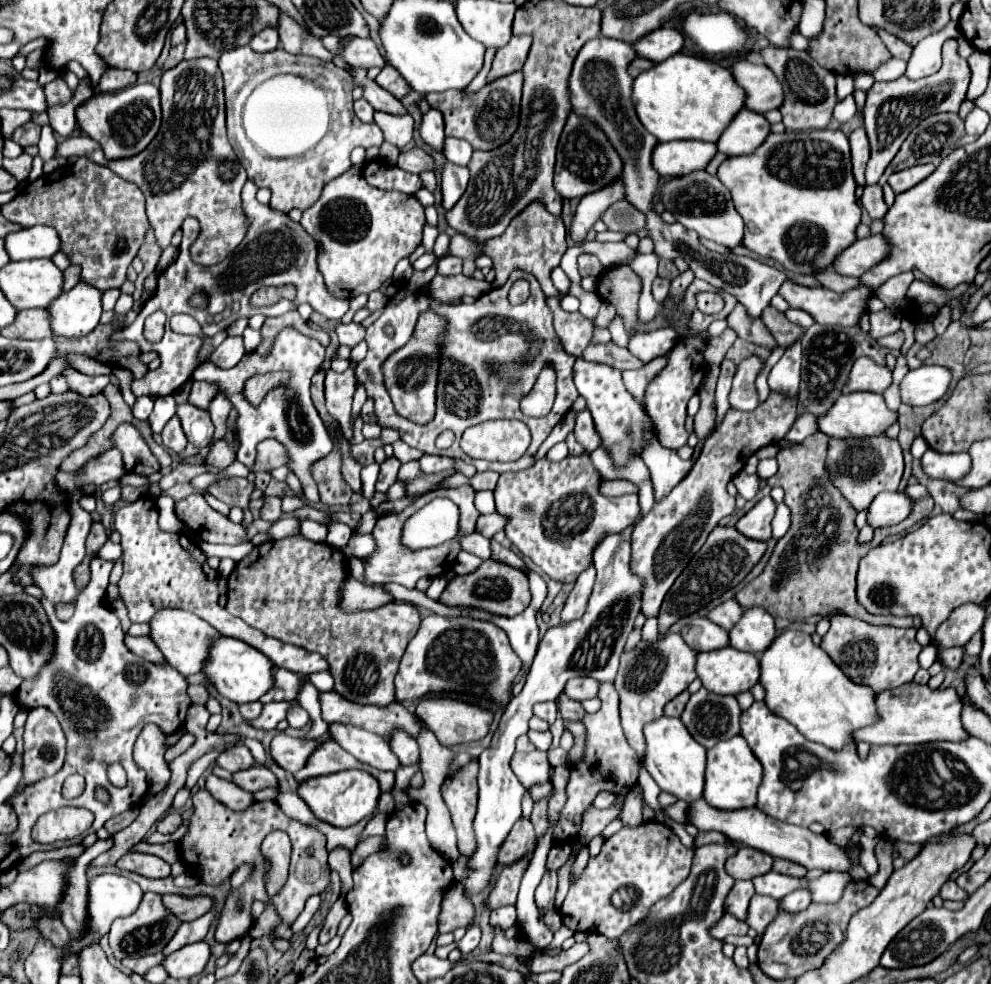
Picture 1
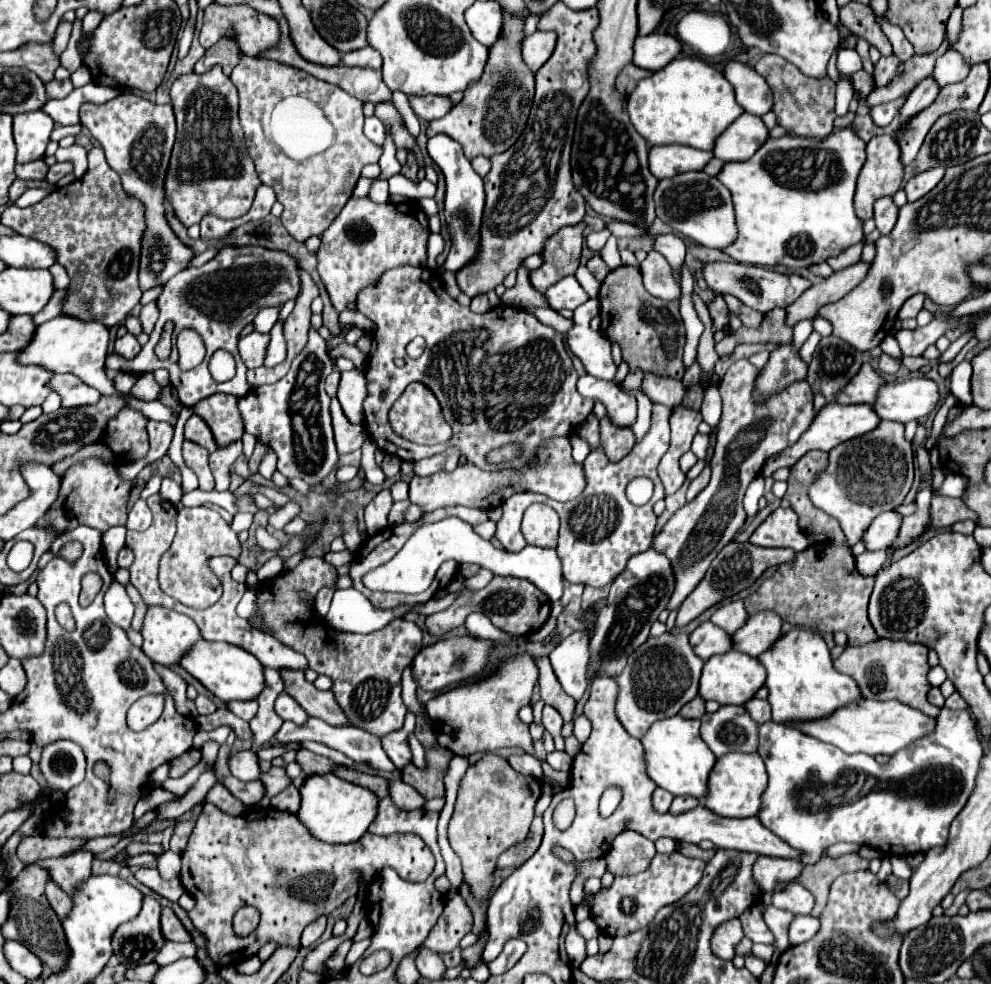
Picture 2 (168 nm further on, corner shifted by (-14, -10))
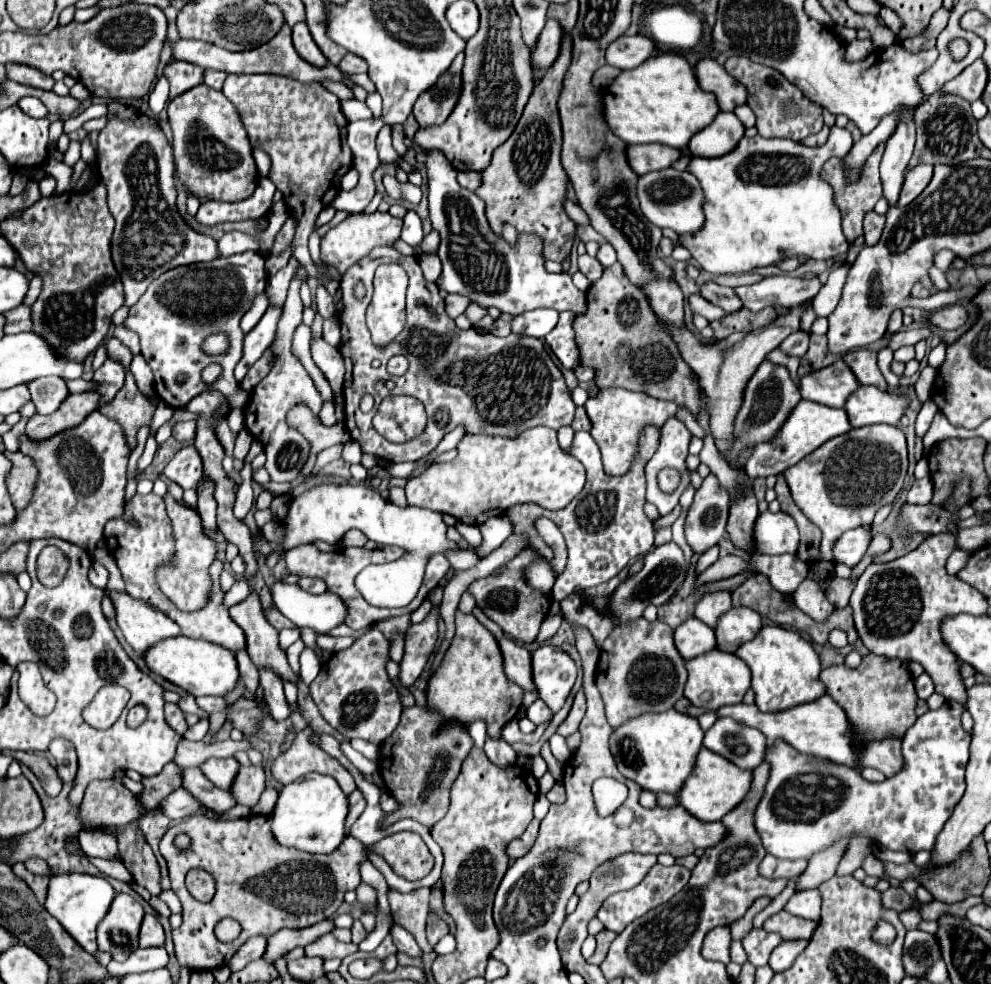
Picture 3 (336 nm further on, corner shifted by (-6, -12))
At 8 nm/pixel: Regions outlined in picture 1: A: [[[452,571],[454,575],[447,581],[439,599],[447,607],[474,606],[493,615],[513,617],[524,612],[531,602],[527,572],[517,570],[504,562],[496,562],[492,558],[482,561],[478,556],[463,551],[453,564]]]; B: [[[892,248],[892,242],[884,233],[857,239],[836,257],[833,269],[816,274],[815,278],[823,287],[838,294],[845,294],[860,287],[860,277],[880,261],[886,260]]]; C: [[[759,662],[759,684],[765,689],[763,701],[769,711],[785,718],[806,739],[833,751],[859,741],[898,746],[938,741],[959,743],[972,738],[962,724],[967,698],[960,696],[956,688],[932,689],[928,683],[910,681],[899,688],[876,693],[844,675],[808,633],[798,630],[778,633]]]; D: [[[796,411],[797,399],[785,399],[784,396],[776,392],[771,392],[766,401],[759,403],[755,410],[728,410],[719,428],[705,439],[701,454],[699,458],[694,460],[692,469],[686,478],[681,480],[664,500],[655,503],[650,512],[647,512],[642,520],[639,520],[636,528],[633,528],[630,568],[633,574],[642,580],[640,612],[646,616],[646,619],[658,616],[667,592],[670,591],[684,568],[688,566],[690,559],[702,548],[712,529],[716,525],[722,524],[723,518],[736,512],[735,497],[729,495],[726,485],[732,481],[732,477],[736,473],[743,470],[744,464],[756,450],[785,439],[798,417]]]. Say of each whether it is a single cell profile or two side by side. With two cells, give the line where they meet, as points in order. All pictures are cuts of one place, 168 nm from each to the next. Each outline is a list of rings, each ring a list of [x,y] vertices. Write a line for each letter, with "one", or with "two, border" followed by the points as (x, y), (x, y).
A: two, border (483, 561), (474, 571), (463, 574), (454, 573)
B: two, border (833, 269), (843, 275), (859, 277)
C: two, border (877, 693), (877, 720), (854, 733), (858, 741)
D: one

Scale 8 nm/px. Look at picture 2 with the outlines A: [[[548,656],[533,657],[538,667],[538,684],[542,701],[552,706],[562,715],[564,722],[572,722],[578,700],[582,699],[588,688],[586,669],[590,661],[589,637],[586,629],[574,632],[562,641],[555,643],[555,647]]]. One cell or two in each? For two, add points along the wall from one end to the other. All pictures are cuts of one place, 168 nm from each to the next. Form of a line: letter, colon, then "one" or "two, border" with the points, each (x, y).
A: two, border (547, 656), (557, 682), (575, 701)

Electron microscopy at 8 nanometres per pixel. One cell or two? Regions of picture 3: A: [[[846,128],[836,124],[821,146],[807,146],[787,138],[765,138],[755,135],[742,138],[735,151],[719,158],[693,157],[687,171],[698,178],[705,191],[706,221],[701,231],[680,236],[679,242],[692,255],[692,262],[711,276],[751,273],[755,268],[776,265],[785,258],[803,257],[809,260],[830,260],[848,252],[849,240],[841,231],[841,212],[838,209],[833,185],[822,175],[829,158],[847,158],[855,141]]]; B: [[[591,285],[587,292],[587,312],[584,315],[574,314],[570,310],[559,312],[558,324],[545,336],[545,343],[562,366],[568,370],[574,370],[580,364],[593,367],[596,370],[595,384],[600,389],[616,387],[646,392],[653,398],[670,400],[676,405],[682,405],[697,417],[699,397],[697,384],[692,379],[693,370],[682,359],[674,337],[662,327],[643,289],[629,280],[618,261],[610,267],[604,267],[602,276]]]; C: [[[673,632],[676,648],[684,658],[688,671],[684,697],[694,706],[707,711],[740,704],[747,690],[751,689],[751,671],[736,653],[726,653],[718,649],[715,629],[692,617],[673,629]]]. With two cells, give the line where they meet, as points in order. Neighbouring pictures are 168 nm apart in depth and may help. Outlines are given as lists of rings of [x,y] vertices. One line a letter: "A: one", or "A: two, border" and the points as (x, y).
A: one
B: two, border (576, 314), (572, 327), (581, 363)
C: two, border (716, 647), (700, 654), (685, 661)

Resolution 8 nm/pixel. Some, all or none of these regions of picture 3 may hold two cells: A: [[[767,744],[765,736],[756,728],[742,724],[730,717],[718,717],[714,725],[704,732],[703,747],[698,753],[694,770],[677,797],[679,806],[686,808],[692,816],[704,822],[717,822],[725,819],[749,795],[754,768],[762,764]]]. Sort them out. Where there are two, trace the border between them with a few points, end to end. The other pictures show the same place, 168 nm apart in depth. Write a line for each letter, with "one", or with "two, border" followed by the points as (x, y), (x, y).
A: two, border (703, 747), (723, 755), (742, 768), (752, 771)

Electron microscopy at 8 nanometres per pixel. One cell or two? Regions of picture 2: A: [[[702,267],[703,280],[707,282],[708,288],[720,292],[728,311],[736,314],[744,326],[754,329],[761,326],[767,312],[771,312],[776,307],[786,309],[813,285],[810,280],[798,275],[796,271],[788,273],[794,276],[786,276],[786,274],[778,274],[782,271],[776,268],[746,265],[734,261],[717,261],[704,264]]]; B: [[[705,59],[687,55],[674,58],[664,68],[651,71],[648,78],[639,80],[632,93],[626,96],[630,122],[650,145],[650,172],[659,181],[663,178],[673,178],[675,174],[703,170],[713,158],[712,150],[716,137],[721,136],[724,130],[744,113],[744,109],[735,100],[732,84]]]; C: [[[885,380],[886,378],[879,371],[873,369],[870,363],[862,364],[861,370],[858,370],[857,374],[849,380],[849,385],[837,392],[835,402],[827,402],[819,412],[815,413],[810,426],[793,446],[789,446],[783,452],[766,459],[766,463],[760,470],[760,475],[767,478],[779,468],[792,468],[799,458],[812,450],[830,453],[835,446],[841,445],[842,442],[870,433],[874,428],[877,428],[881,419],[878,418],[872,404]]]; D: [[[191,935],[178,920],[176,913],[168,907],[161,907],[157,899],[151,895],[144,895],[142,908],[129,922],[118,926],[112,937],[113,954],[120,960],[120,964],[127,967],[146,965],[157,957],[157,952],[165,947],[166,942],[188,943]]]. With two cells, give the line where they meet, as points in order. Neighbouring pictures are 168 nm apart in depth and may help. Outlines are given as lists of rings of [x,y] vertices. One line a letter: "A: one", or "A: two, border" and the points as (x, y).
A: two, border (722, 295), (730, 293), (764, 314)
B: two, border (650, 147), (655, 144), (683, 144), (711, 151)
C: two, border (835, 402), (838, 401), (844, 404), (869, 403), (871, 405)
D: two, border (162, 907), (159, 915), (159, 926), (161, 935), (167, 941)

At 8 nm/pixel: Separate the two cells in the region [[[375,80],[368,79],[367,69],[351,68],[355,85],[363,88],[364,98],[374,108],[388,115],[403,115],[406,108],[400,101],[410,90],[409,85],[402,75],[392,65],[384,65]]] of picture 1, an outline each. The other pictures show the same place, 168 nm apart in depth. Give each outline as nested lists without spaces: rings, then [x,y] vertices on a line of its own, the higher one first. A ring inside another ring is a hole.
[[[384,65],[384,68],[381,69],[382,71],[375,78],[378,86],[393,94],[395,98],[403,98],[410,90],[406,80],[402,78],[402,75],[392,65]]]
[[[353,67],[351,70],[355,85],[363,88],[363,97],[368,100],[374,111],[388,115],[403,115],[407,113],[400,99],[395,98],[393,94],[378,86],[374,79],[370,80],[366,77],[367,69]]]

